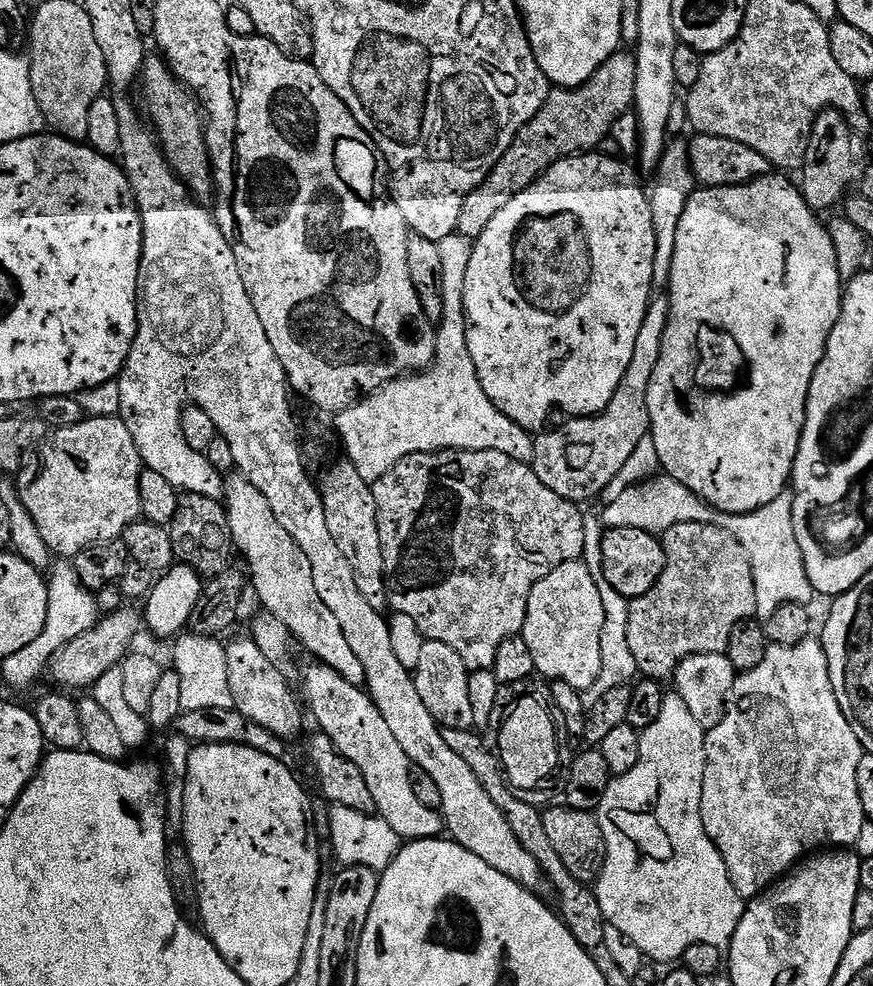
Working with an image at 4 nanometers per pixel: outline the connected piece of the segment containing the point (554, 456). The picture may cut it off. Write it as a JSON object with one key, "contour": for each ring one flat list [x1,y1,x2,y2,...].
{"contour":[[653,295,648,301,646,318,642,318,642,330,638,333,629,369,604,412,596,416,567,419,557,430,548,428,533,437,530,461,532,469,559,497,579,504,597,499,600,492,606,490,610,482,614,482,618,470,630,462,633,454,641,451,643,444,640,443,649,439,652,427,648,409,650,385,656,374,658,354,662,354,666,324,671,320,667,295]]}

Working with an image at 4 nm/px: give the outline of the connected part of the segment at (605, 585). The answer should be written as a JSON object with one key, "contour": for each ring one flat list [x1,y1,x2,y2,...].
{"contour":[[585,515,584,529,586,530,586,546,584,547,583,562,590,570,590,574,594,574,594,578,600,581,600,592,602,596,602,605,605,610,605,626,602,628,601,640,601,673,598,674,598,682,594,682,594,686,590,686,583,693,584,707,592,709,601,703,599,701,603,696,611,694,615,688,623,686,627,680,635,681,638,671,635,664,634,655,630,652,629,639,627,637,627,614,629,597,618,594,618,590,614,590,614,586,610,586,610,582,604,579,604,571,602,570,602,540,604,538,605,529,602,527,602,520,599,515]]}

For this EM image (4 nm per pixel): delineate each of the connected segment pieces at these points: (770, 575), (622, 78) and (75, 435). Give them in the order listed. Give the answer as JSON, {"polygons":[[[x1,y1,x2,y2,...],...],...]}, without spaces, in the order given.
{"polygons":[[[660,474,655,478,641,480,630,486,630,490,625,490,620,497,614,498,614,502,603,505,602,520,608,528,633,528,653,534,666,532,672,524,685,523,687,520,726,528,742,544,752,560,754,582,757,586,755,619,761,622,774,618,774,610,778,610,778,606,811,605,812,599,817,599,816,588,806,574,804,555,798,546,798,534,794,534,794,498,791,491,778,494,774,502,766,502,766,506,753,512,729,514,712,508,681,482,667,474]],[[617,50,582,86,553,87,538,114,534,114,534,118,522,126,514,142,510,142,510,150,498,158,494,170,490,170,488,177,468,195,466,202,462,202,458,232,469,238,480,236,482,230,490,226,490,218,494,218,506,202,531,188,558,161,599,149,596,147,613,135,618,121,633,111,637,78,635,55,628,50]],[[94,416,72,427,59,429,28,457,18,473,15,485,20,492,22,504,30,512,30,517,34,518,46,546,57,557,75,558,80,552,92,550,95,544,107,545,119,540,130,525,141,519,142,459,127,427,112,428,116,423,118,420,115,416]]]}

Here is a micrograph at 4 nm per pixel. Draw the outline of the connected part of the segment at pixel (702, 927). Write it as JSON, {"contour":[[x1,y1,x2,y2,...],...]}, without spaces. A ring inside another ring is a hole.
{"contour":[[668,694,664,697,662,714,658,714,658,722,654,726,643,729,641,735,641,753,638,754,637,765,632,770,617,775,609,784,606,794,602,798,599,807,596,808,594,815,596,821,601,824,602,834,605,836,605,854,604,868,600,870,600,877,594,881,594,891,598,898,598,906,602,906,602,914,605,921,614,926,618,926,623,934,631,936,634,944,641,950,641,954,649,961,661,960,662,963,668,964,671,960,679,961,684,955,686,940,688,944,694,943,712,943,724,946,729,943,730,937,736,929,736,921,742,918,745,905,738,902,740,898,730,874,726,870,726,862,714,846,714,842,706,834,706,826,702,822,700,807,702,806,702,782,704,781,704,771,708,759,708,749,704,737,706,735,697,718,694,718,690,708,679,694]]}

